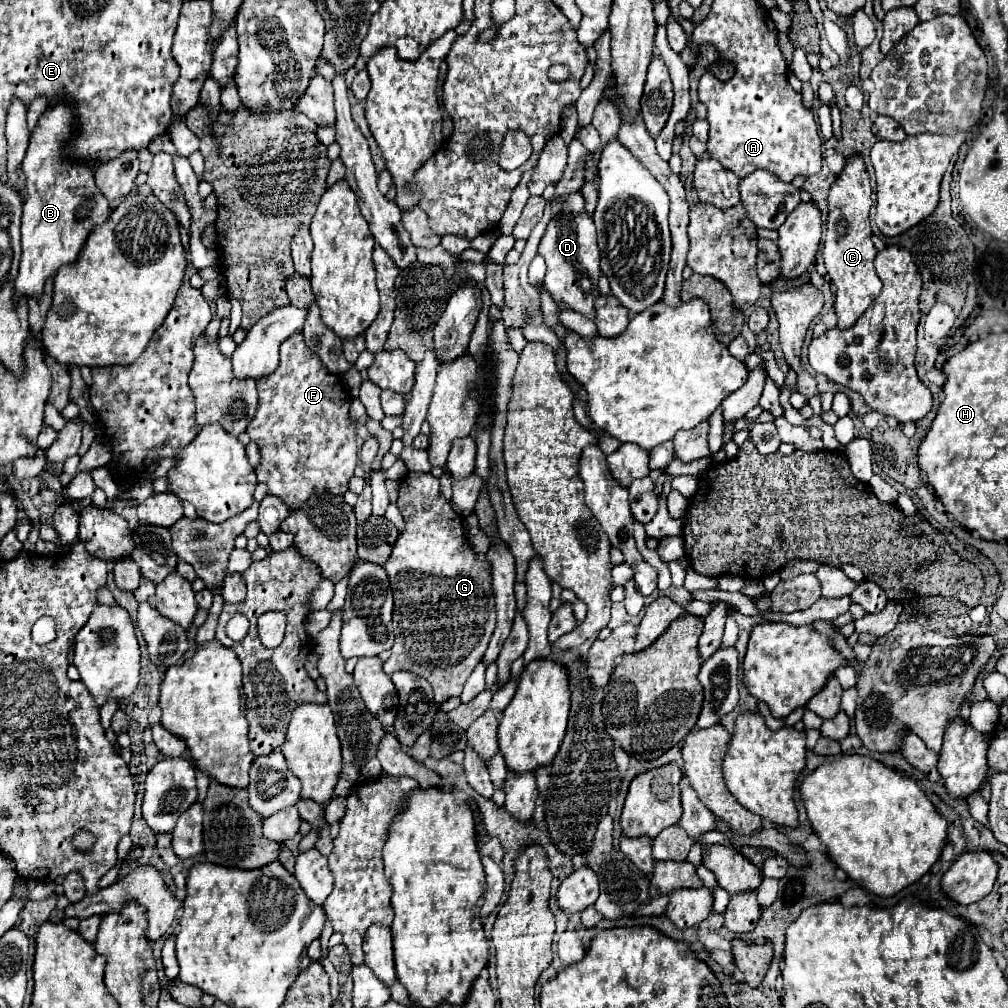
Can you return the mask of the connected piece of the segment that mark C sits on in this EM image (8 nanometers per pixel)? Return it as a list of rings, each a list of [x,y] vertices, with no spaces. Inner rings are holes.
[[[853,156],[847,160],[843,172],[831,184],[827,200],[829,200],[829,218],[823,242],[823,260],[827,276],[835,284],[835,314],[839,318],[837,326],[851,328],[881,292],[881,280],[873,268],[877,250],[871,240],[871,226],[869,226],[871,184],[863,158]]]

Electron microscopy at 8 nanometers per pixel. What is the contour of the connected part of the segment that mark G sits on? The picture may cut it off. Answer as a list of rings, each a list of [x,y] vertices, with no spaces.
[[[409,472],[401,480],[397,506],[405,518],[405,530],[399,534],[385,572],[391,582],[395,608],[393,608],[393,634],[395,642],[391,658],[383,664],[385,674],[409,670],[423,676],[435,690],[435,702],[441,704],[451,696],[459,696],[471,668],[483,658],[489,638],[495,628],[495,602],[489,582],[489,564],[485,554],[473,552],[465,536],[463,516],[457,514],[449,500],[439,490],[439,480],[429,472]]]

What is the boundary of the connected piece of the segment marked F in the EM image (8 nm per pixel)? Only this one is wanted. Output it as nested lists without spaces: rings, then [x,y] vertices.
[[[297,332],[289,336],[281,344],[281,358],[277,370],[257,382],[259,406],[257,414],[251,420],[247,434],[259,446],[261,464],[257,466],[257,480],[265,482],[269,494],[279,496],[293,510],[299,508],[313,492],[335,492],[343,494],[347,490],[347,482],[353,476],[357,466],[357,446],[355,446],[355,422],[347,418],[351,396],[347,396],[345,384],[339,376],[329,374],[321,360],[311,354],[311,350],[303,342],[303,334]]]

